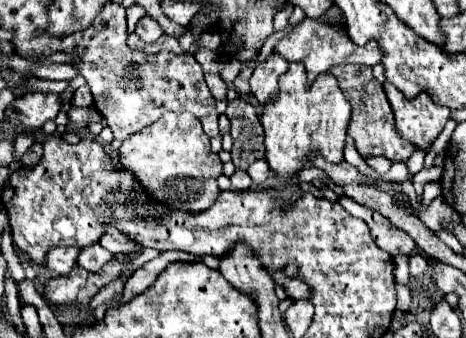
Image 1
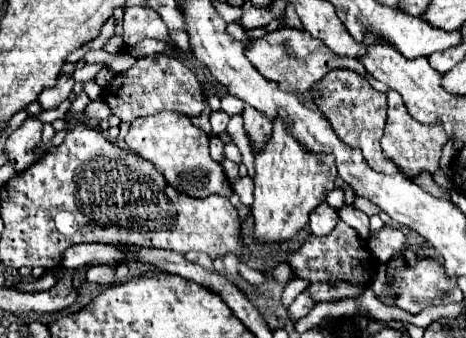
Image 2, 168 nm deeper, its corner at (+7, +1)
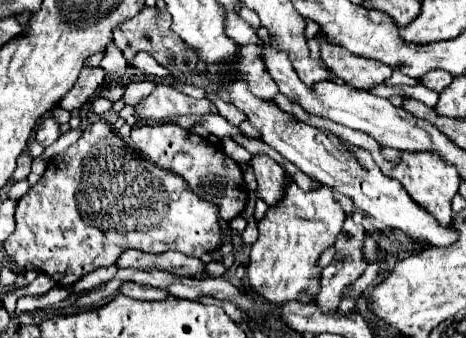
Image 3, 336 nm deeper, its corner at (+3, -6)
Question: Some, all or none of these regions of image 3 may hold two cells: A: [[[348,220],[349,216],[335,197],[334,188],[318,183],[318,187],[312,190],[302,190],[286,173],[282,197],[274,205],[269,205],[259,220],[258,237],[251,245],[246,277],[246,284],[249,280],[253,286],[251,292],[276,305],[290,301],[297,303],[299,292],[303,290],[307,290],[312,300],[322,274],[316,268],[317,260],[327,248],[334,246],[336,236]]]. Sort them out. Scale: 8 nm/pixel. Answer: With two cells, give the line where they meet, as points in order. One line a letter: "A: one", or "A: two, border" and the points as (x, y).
A: one

